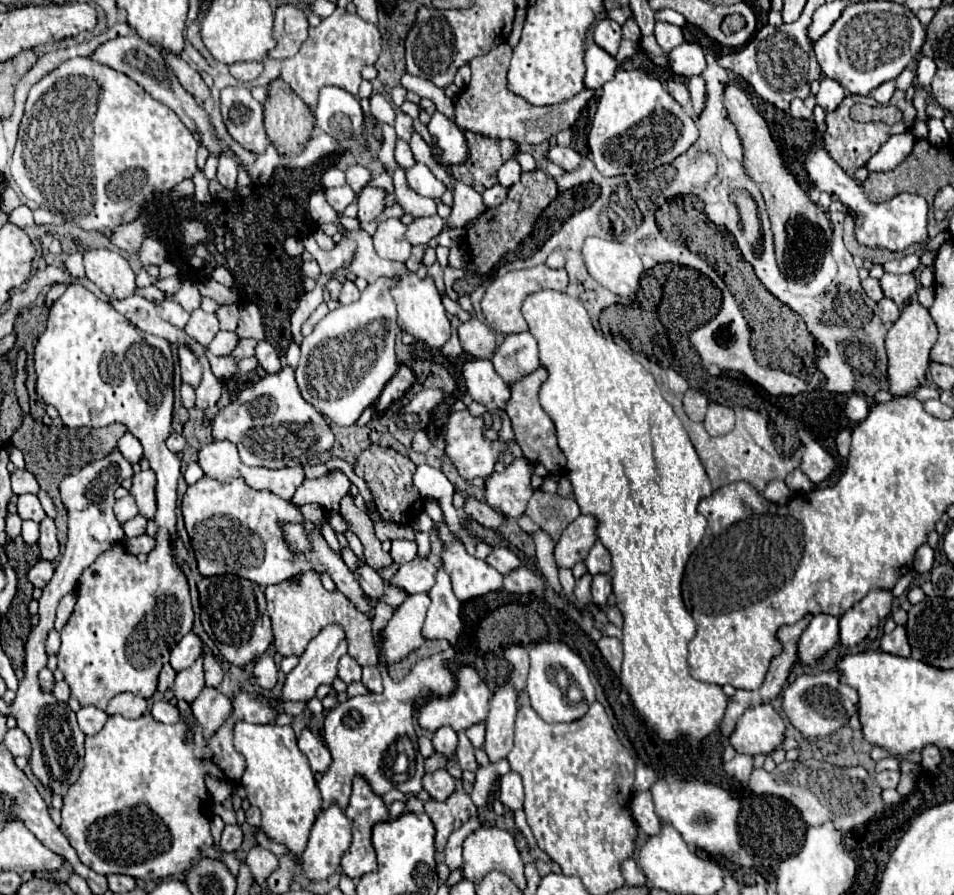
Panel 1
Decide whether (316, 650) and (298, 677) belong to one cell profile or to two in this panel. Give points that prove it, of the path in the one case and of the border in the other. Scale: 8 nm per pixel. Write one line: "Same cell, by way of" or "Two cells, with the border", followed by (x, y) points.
Same cell, by way of (298, 673)

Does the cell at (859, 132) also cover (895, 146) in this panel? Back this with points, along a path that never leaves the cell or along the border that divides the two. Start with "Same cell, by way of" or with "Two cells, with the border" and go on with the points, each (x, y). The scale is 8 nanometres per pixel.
Two cells, with the border (865, 167), (869, 158), (892, 135), (902, 134), (910, 129)

